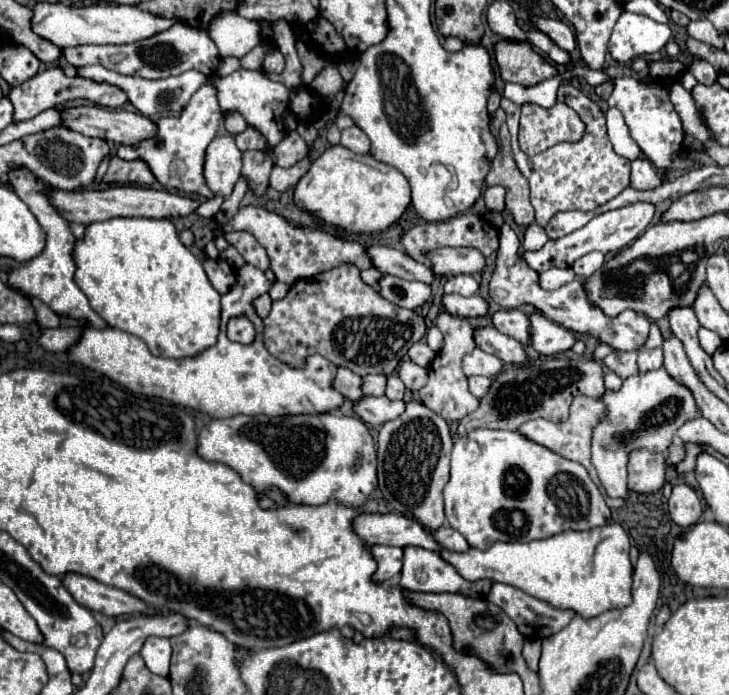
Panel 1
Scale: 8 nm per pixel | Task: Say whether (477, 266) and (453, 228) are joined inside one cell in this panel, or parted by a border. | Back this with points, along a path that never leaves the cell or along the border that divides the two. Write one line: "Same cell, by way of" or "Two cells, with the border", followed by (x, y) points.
Two cells, with the border (431, 267), (429, 257), (430, 253), (434, 252), (435, 250), (438, 250), (439, 248), (444, 247), (478, 248), (483, 253), (483, 256), (486, 257)

